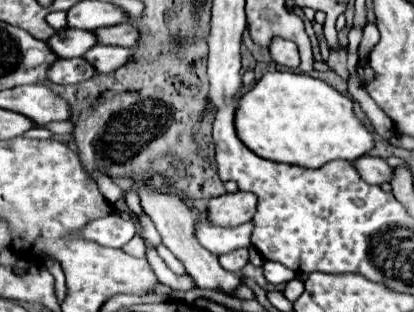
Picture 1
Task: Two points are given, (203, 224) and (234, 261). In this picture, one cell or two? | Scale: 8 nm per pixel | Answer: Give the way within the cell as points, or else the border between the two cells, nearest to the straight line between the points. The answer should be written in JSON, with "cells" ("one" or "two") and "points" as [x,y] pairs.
{"cells":"two","points":[[218,257],[221,256],[221,254],[228,254],[229,252],[233,252],[233,250],[239,248],[248,248]]}

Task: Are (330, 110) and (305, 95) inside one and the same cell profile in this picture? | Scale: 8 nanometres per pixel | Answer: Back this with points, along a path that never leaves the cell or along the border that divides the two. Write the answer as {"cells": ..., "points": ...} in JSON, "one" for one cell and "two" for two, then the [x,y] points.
{"cells":"one","points":[[326,112]]}

